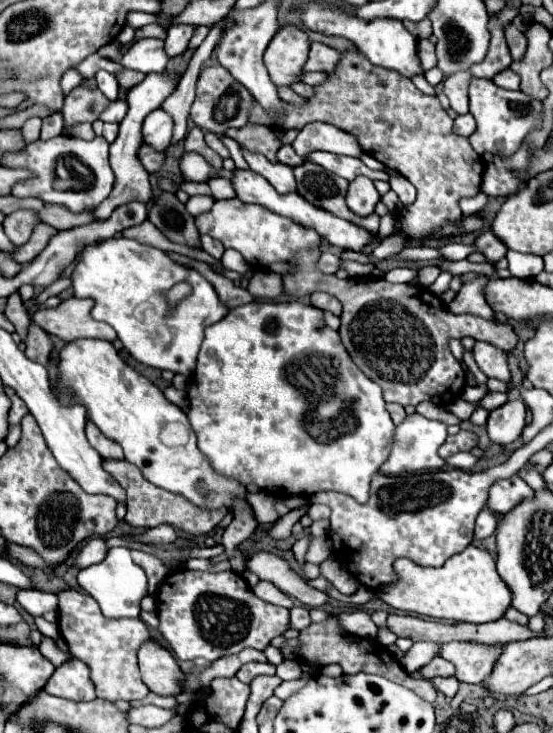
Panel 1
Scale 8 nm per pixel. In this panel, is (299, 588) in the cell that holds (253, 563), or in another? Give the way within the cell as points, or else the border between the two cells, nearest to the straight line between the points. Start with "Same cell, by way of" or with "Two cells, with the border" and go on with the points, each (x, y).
Same cell, by way of (276, 574)

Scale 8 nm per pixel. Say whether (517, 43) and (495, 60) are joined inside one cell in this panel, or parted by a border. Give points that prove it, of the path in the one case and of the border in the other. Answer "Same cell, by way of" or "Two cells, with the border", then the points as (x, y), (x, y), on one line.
Two cells, with the border (513, 21), (504, 25), (504, 35), (507, 41), (507, 46), (509, 47), (511, 56), (513, 57), (514, 61)

